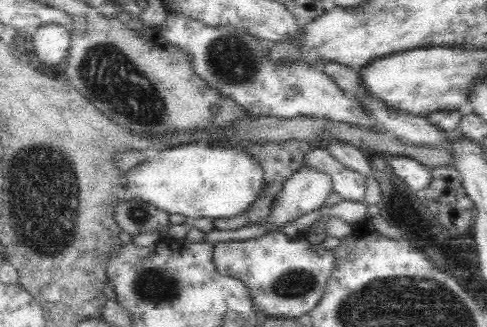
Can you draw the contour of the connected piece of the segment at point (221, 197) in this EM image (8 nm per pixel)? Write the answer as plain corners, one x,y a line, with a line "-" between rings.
207,142
185,144
151,153
148,161
123,174
123,186
132,199
149,203
169,215
177,213
193,221
197,217
225,219
247,212
266,189
261,163
250,153
233,147
211,147

